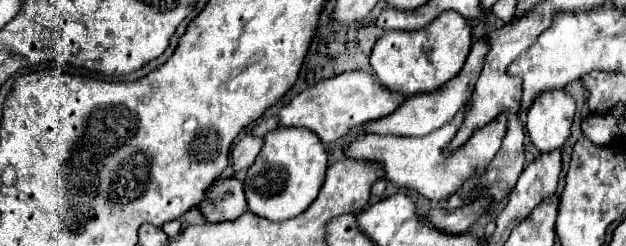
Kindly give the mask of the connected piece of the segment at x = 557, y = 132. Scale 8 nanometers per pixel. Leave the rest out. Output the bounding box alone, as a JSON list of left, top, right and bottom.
[527,91,575,151]

